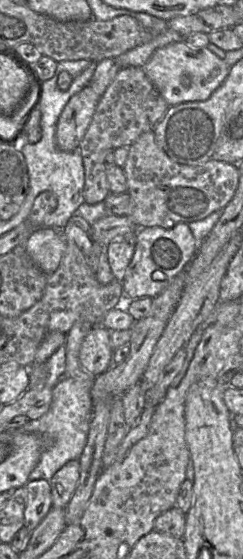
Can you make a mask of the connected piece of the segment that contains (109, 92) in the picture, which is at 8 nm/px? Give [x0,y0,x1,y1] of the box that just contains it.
[78,67,169,205]

